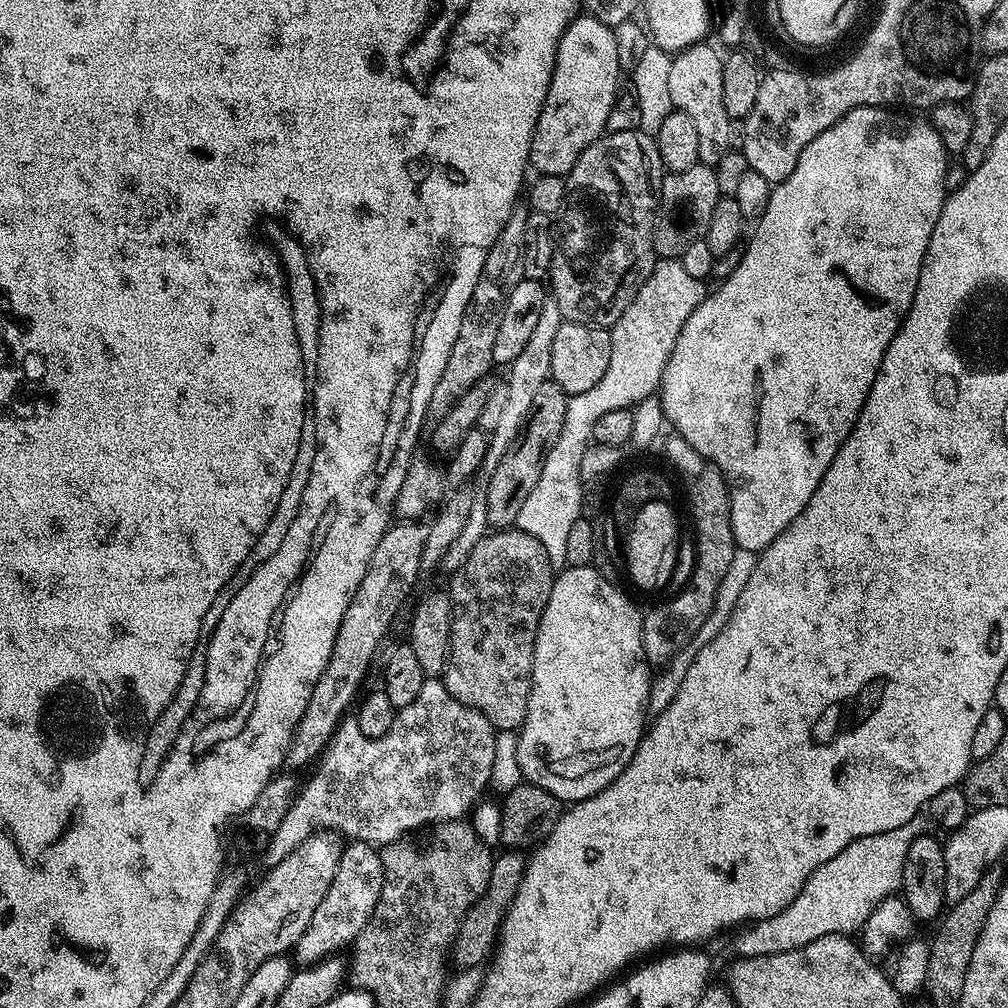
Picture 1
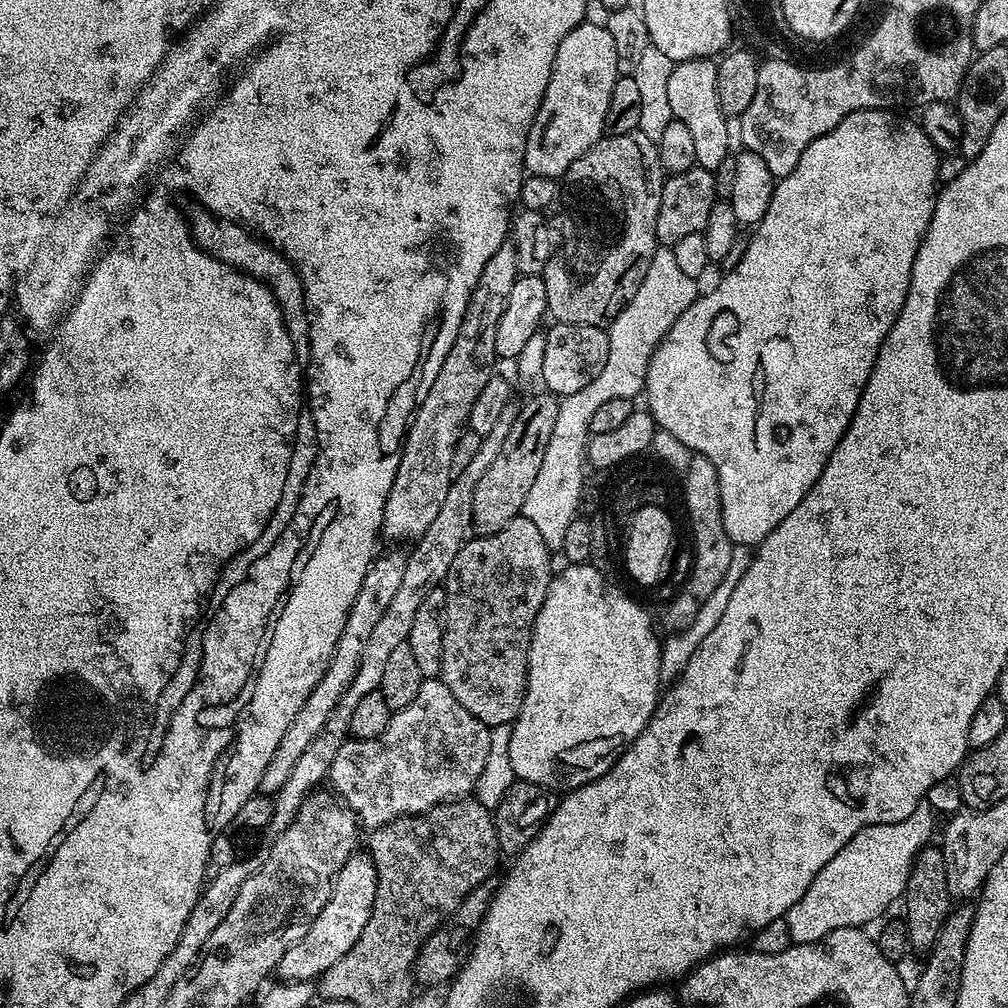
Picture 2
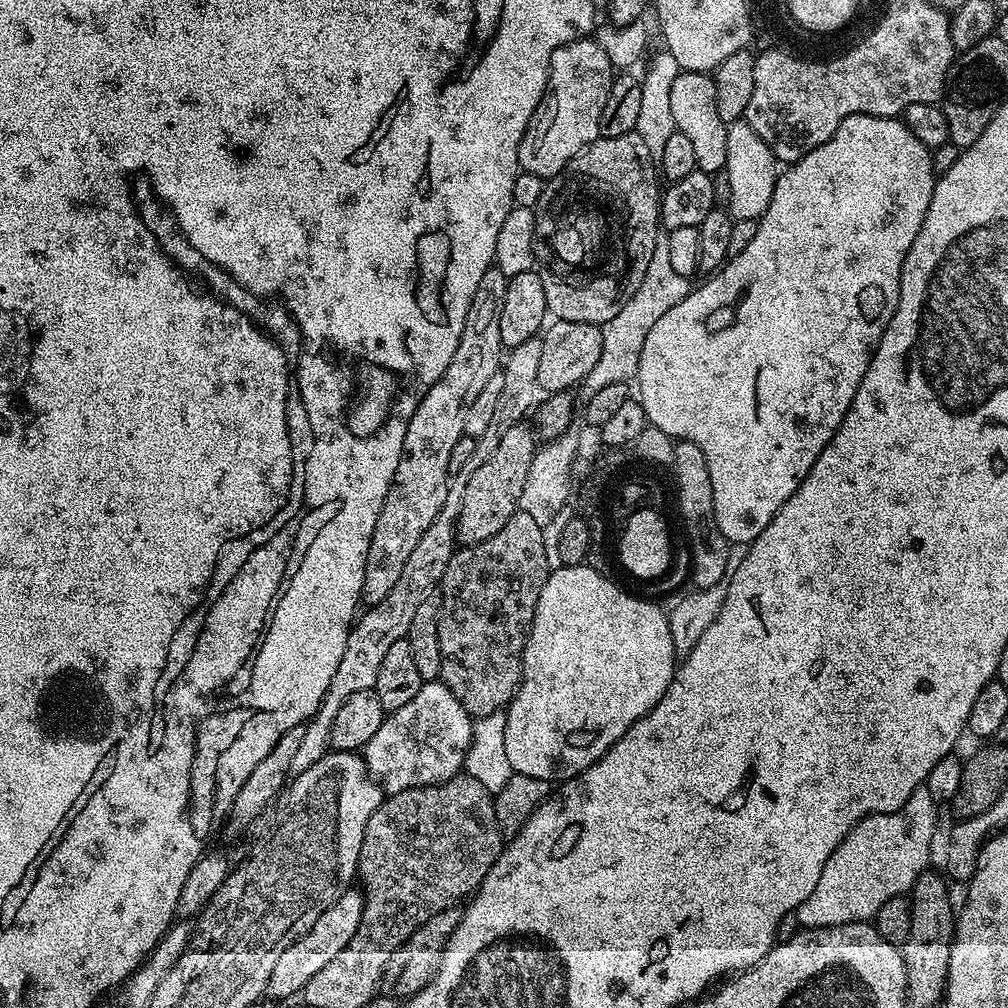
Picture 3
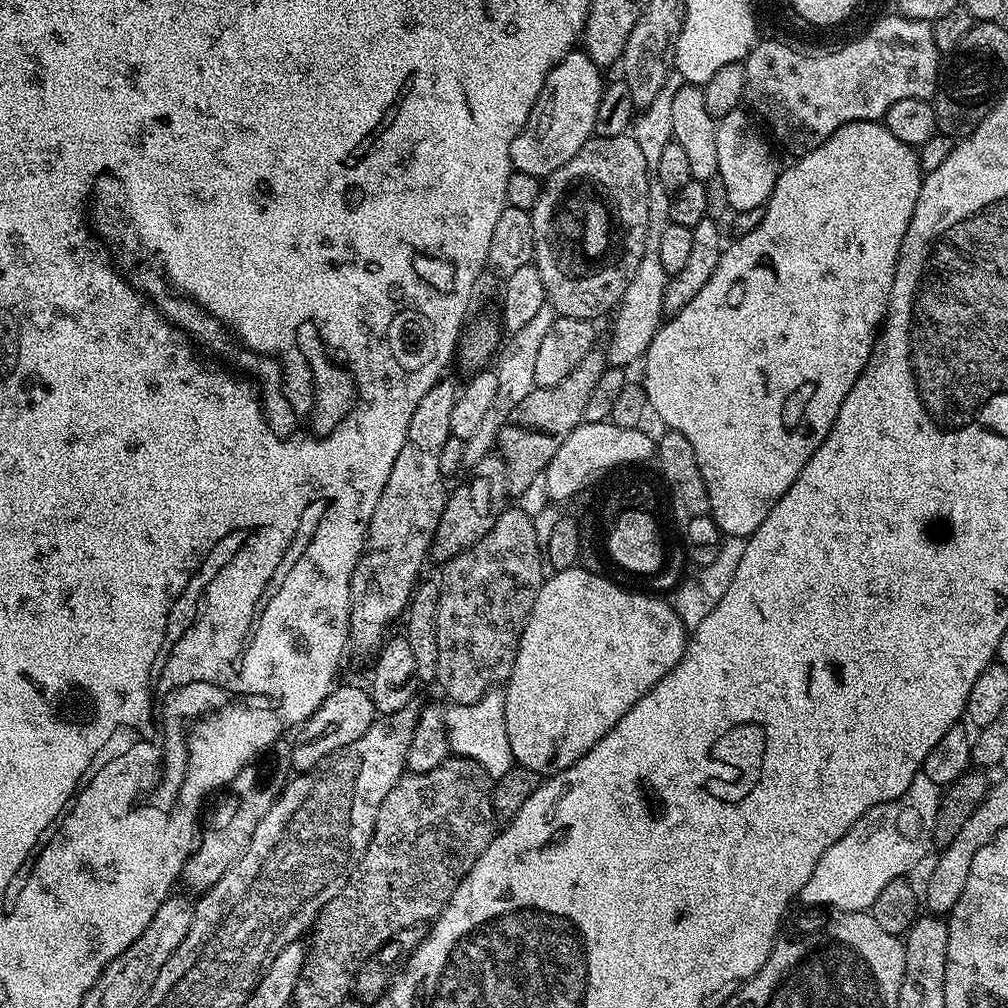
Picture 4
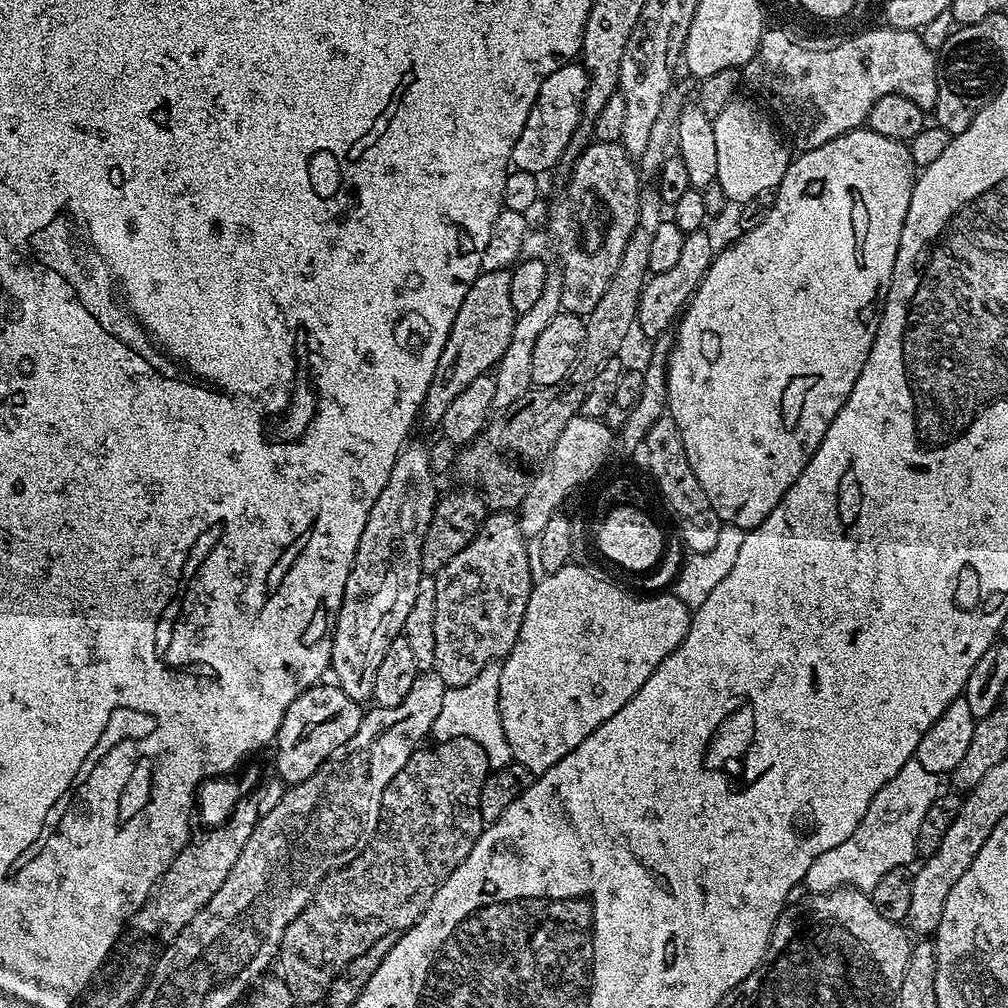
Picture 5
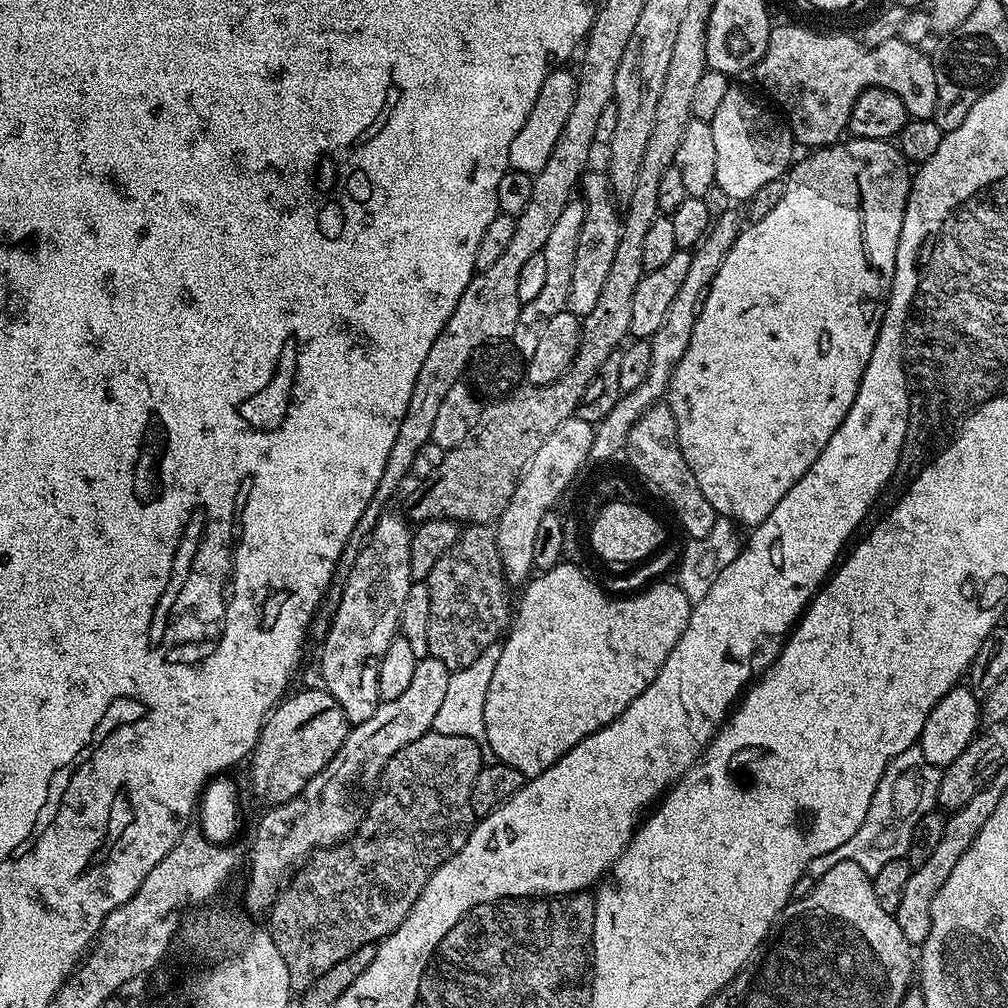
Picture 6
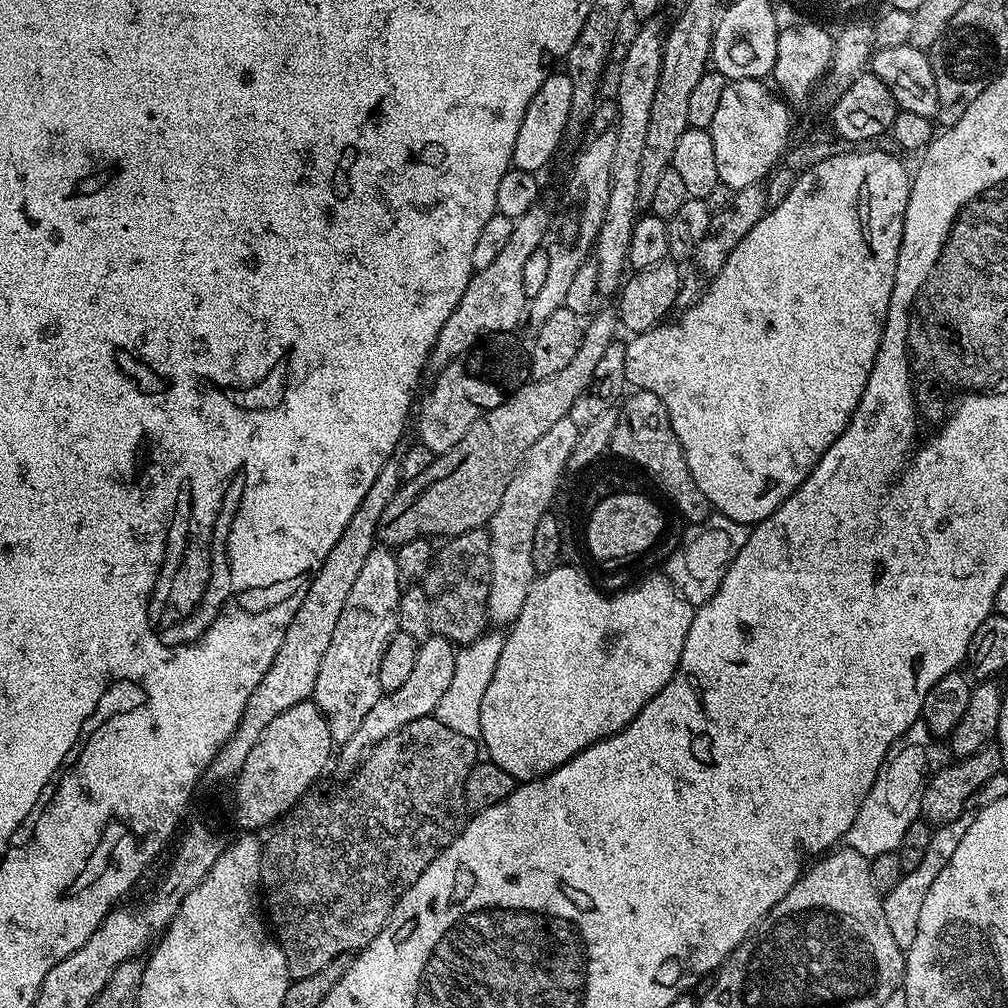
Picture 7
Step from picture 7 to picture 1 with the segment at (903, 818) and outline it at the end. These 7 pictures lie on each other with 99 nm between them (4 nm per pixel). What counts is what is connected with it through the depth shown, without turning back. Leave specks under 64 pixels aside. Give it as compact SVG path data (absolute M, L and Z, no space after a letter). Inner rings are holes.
M917 818L878 834L850 842L830 862L822 862L802 886L798 898L778 914L741 927L735 933L736 956L749 960L770 954L798 950L823 936L842 936L854 933L872 911L893 894L899 893L904 883L906 850L910 842L925 831L923 819ZM741 931L741 932L740 932ZM740 932L740 933L739 933Z

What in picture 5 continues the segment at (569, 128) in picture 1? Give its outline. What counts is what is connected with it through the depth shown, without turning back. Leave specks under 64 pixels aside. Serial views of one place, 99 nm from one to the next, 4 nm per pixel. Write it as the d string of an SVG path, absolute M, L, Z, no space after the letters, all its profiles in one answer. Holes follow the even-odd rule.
M583 63L563 64L538 90L538 98L534 98L534 106L530 110L530 118L526 118L526 126L522 126L522 134L518 134L518 142L514 142L512 151L512 168L521 168L527 172L543 174L557 163L563 161L564 151L580 124L584 95L588 85L588 72Z

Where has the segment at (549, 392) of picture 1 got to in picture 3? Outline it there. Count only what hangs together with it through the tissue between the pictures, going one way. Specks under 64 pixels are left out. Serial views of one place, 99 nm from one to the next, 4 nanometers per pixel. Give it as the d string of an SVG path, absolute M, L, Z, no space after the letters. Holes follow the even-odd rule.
M528 422L515 424L502 434L502 442L498 442L498 450L486 458L486 466L474 470L474 478L470 478L466 486L462 510L456 519L456 539L461 545L486 542L486 538L494 538L494 534L510 522L519 509L522 486L526 486L526 474L530 471L530 462L534 462L537 447L538 436L533 425Z

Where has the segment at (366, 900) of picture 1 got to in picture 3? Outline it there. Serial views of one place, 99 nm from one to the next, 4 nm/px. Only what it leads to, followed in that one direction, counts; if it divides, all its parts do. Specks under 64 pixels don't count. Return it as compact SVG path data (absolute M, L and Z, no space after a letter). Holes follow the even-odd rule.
M352 891L341 892L340 897L331 906L322 910L322 914L318 914L318 922L314 922L314 926L310 926L306 934L302 934L294 943L286 946L286 950L282 950L282 955L278 958L274 970L270 970L267 991L269 997L273 996L276 1000L288 1000L295 992L296 995L303 993L306 982L310 982L310 978L314 978L314 974L318 974L322 966L326 966L334 958L338 958L342 950L346 950L350 938L354 938L358 930L358 922L362 920L364 909L363 891Z

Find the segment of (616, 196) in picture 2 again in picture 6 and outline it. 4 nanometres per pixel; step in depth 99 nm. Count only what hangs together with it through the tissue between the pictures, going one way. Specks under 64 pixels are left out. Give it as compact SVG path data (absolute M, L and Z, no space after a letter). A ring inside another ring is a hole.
M585 171L582 177L584 222L582 234L578 236L578 254L574 256L574 278L570 278L570 298L567 306L567 311L581 318L588 316L590 310L594 310L594 305L598 303L598 294L602 294L602 285L606 283L610 265L614 263L614 250L618 250L622 219L621 209L612 194L612 184L607 175L603 171L592 171Z

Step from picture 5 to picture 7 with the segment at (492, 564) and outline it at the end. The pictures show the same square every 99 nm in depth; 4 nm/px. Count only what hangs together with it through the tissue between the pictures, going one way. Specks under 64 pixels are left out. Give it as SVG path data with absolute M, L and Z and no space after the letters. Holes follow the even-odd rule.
M487 527L475 528L447 537L435 549L432 565L423 588L430 602L430 626L433 633L452 641L453 645L471 644L484 635L488 619L490 594L490 538Z

